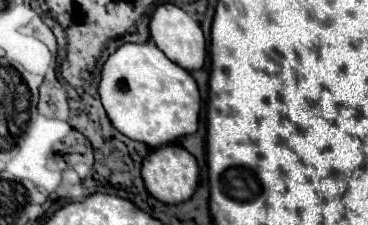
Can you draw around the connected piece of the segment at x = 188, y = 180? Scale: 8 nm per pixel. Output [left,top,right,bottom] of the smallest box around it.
[142,144,198,204]

